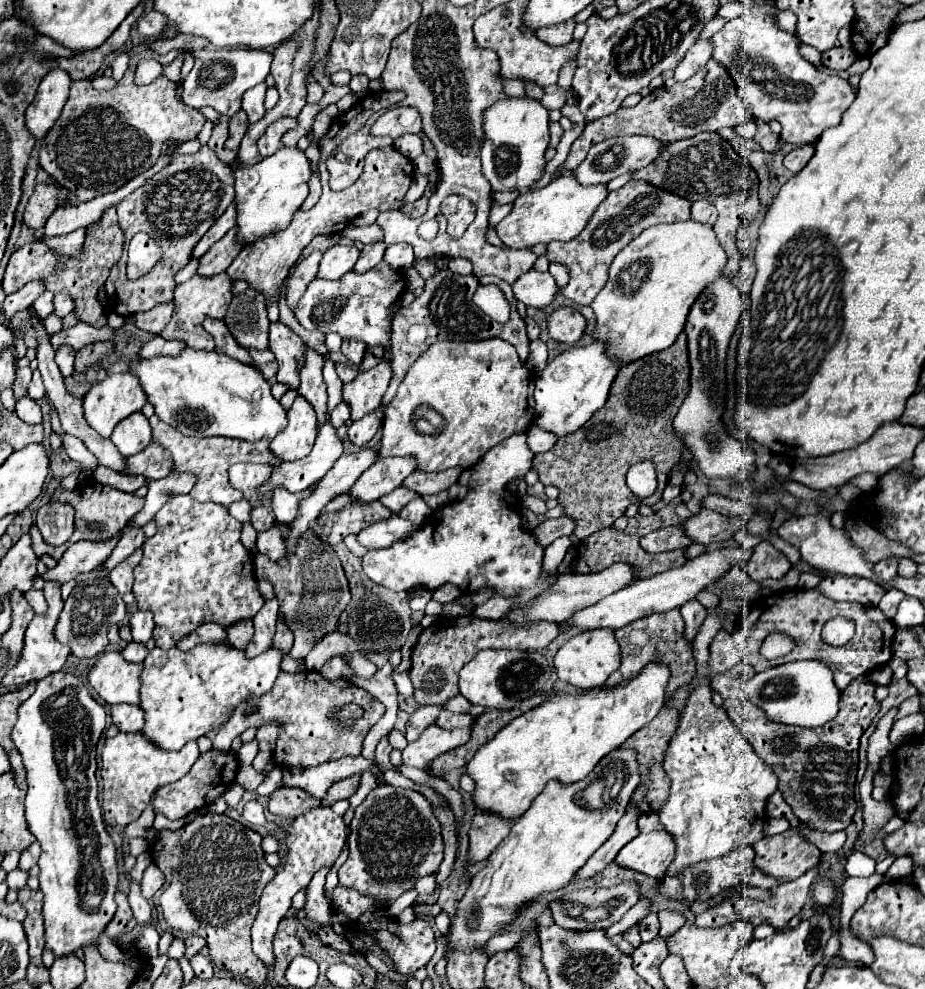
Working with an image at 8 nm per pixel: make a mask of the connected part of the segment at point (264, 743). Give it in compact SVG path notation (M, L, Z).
M268 722L268 724L262 724L258 728L258 734L256 734L256 742L258 742L258 750L260 752L272 752L274 746L276 746L276 740L278 740L278 734L282 732L282 724L280 722Z

